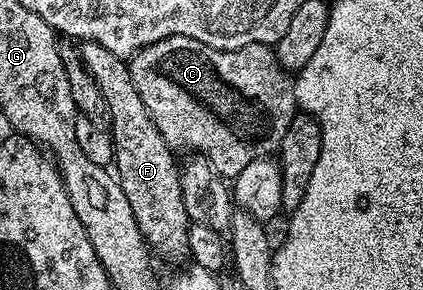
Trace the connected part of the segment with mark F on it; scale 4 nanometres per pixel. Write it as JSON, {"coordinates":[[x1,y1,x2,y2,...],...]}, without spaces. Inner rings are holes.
{"coordinates":[[82,42,80,53,87,72,95,78,110,109,111,122,108,130,114,139,114,162,116,167,118,166,116,177,124,188,124,196,128,196,128,204,132,204,132,216,136,216,136,224,146,237,146,245,157,257,159,254,160,257,171,258,174,262,180,261,182,257,185,259,190,253,188,232,192,223,184,208,184,196,180,188,180,166,177,161,174,163,175,151,171,150,164,136,160,136,148,108,144,108,144,100,140,100,140,92,136,92,136,84,132,82,127,59,108,52,108,48,95,42]]}

